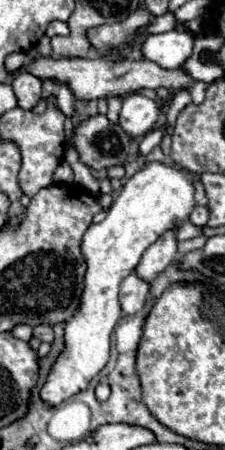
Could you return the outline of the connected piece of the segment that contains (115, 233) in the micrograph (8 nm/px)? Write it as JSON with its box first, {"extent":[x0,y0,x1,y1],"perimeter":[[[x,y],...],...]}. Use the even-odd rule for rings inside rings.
{"extent":[40,163,194,407],"perimeter":[[[148,163],[134,173],[120,195],[108,209],[108,215],[100,223],[92,223],[80,243],[86,259],[84,291],[80,305],[72,319],[64,321],[64,349],[56,357],[46,383],[40,389],[40,399],[56,407],[72,395],[88,389],[90,381],[104,369],[110,357],[110,335],[122,317],[118,291],[122,279],[136,269],[142,253],[168,229],[184,223],[194,209],[194,175],[186,169],[174,169],[166,163]]]}

